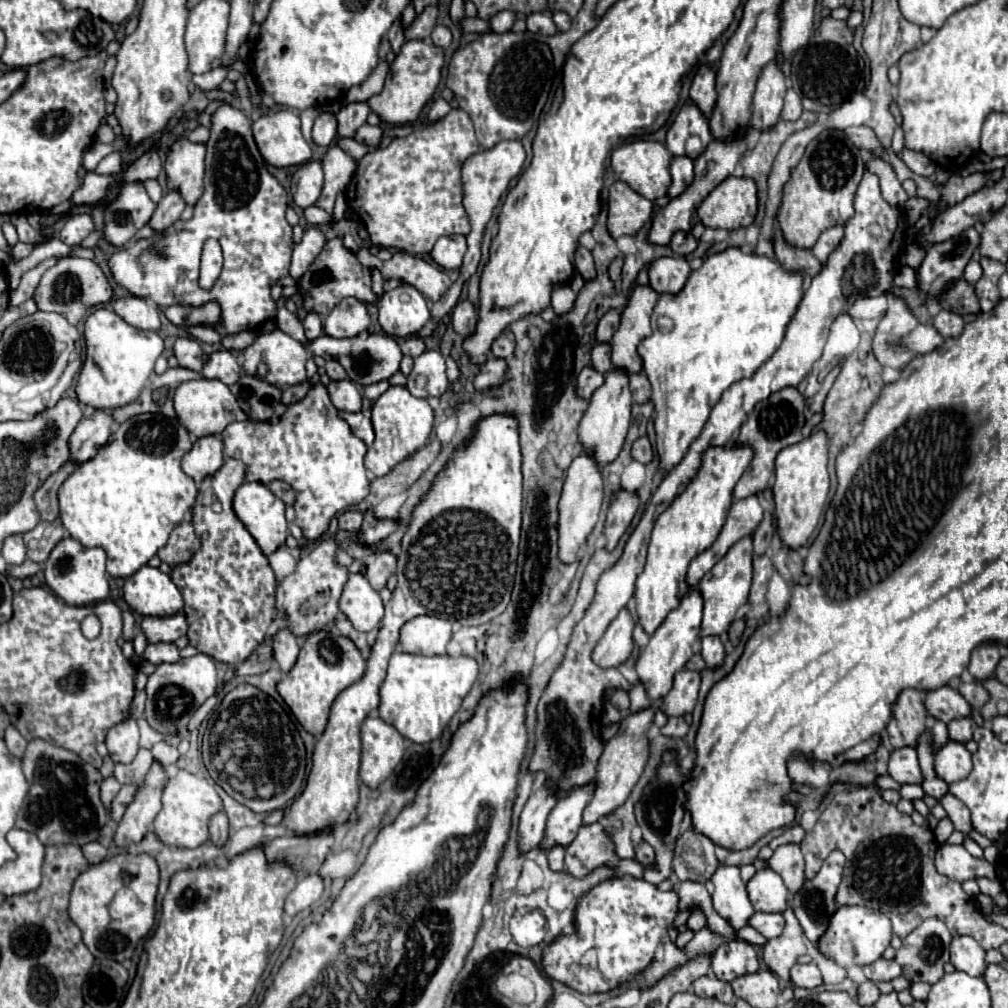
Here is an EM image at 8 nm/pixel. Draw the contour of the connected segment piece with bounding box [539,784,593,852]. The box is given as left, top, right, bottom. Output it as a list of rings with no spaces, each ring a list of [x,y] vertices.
[[[587,784],[575,792],[569,792],[565,798],[557,802],[557,806],[549,812],[545,838],[539,844],[543,852],[549,852],[555,846],[565,848],[571,844],[571,840],[577,836],[581,828],[581,812],[591,800],[591,792],[593,792],[593,786]]]

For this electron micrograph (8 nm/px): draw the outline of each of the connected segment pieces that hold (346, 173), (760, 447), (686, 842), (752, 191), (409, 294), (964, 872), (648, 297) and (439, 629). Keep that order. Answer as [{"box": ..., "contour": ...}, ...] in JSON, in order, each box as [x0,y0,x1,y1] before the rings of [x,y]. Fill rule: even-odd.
[{"box":[315,146,355,212],"contour":[[[329,146],[327,154],[323,156],[323,170],[325,170],[325,184],[315,206],[333,212],[335,196],[349,184],[355,172],[355,162],[339,146]]]},{"box":[733,386,809,500],"contour":[[[787,386],[787,388],[771,394],[769,398],[761,400],[753,408],[753,412],[749,412],[745,424],[739,430],[737,444],[751,444],[755,448],[755,456],[751,460],[751,466],[745,470],[745,474],[737,482],[735,492],[733,492],[733,500],[743,500],[743,498],[749,498],[749,496],[757,496],[759,492],[763,492],[771,486],[773,468],[775,468],[773,464],[775,464],[775,456],[779,454],[779,450],[803,440],[801,428],[805,426],[807,408],[809,406],[807,406],[805,396],[795,386]]]},{"box":[675,828,719,882],"contour":[[[687,828],[675,846],[675,874],[679,880],[707,882],[717,870],[719,860],[715,856],[713,842],[705,836]]]},{"box":[697,176,757,230],"contour":[[[729,176],[701,202],[697,214],[707,228],[737,230],[751,226],[757,216],[755,180]]]},{"box":[379,282,431,338],"contour":[[[403,282],[391,292],[385,292],[379,304],[379,324],[389,336],[407,338],[417,334],[431,318],[425,296]]]},{"box":[935,844,995,882],"contour":[[[941,844],[935,856],[935,864],[939,872],[959,882],[965,882],[969,878],[979,878],[979,876],[995,878],[995,866],[989,864],[987,860],[975,860],[963,846]]]},{"box":[611,286,659,376],"contour":[[[635,286],[629,296],[629,306],[621,314],[621,326],[611,338],[613,370],[623,370],[627,376],[643,370],[643,360],[637,346],[651,334],[651,312],[659,294],[649,286]]]},{"box":[401,616,451,656],"contour":[[[417,616],[405,622],[401,628],[401,650],[409,654],[423,654],[423,656],[445,654],[445,646],[449,640],[451,640],[451,624],[437,616]]]}]

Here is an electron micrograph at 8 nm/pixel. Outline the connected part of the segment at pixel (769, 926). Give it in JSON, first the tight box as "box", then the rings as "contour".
{"box":[749,912,783,940],"contour":[[[755,912],[749,918],[749,926],[753,926],[759,934],[763,934],[767,940],[777,938],[783,932],[783,916],[781,914],[767,914],[767,912]]]}

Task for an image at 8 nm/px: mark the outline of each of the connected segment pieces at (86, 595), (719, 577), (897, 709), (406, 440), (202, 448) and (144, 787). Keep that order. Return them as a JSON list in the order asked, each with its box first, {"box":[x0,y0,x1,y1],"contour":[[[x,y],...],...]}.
[{"box":[43,538,109,606],"contour":[[[65,538],[53,548],[51,556],[43,564],[45,582],[61,600],[65,600],[71,606],[101,602],[109,594],[109,582],[107,582],[107,574],[105,574],[105,560],[107,560],[107,556],[105,556],[103,548],[85,548],[77,540]]]},{"box":[699,536,753,638],"contour":[[[751,536],[739,540],[715,566],[713,570],[703,576],[699,582],[699,592],[703,596],[703,622],[701,622],[701,638],[705,636],[719,636],[729,628],[733,622],[735,612],[747,604],[749,600],[749,588],[751,588],[751,558],[753,558],[753,542]]]},{"box":[887,688,927,748],"contour":[[[905,688],[893,704],[893,716],[887,724],[893,748],[915,746],[915,736],[925,728],[927,712],[923,708],[923,690]]]},{"box":[365,386,433,476],"contour":[[[391,386],[373,404],[373,428],[375,442],[367,450],[365,466],[375,476],[389,474],[397,464],[417,454],[417,450],[427,442],[433,430],[433,408],[423,398],[415,398],[405,386]]]},{"box":[181,436,223,486],"contour":[[[203,436],[181,460],[183,472],[199,486],[205,476],[223,466],[223,442],[219,436]]]},{"box":[115,760,167,848],"contour":[[[155,760],[151,770],[139,782],[135,798],[127,806],[125,816],[119,822],[119,828],[115,832],[115,844],[119,848],[127,848],[131,842],[139,842],[147,834],[153,818],[163,808],[161,796],[165,790],[165,780],[167,780],[167,772],[163,762]]]}]

